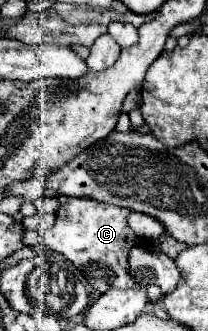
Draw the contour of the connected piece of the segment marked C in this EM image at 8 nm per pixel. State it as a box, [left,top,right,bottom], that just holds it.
[43,195,145,293]

